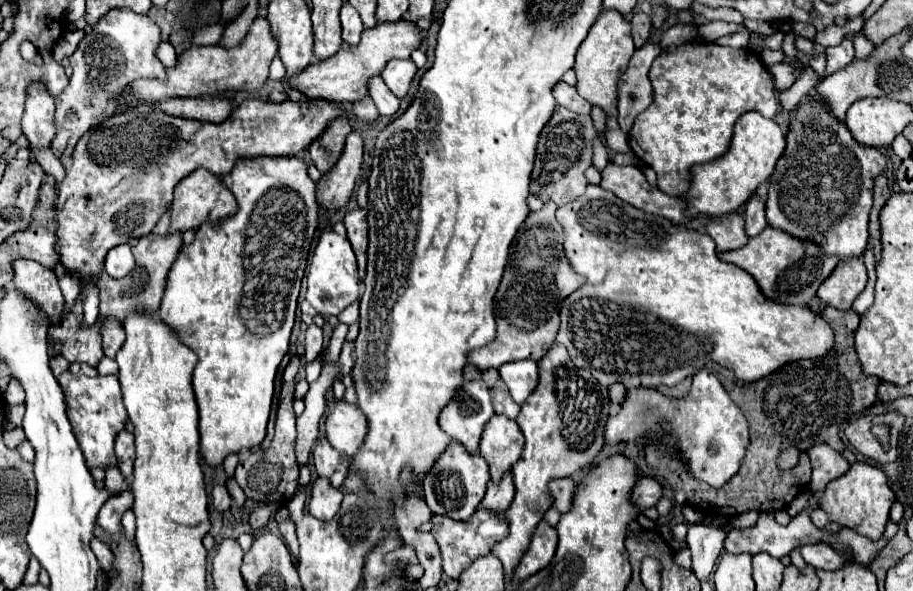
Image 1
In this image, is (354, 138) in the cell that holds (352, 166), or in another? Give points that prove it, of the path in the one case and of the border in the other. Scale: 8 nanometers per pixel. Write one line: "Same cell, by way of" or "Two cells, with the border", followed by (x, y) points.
Same cell, by way of (354, 152)

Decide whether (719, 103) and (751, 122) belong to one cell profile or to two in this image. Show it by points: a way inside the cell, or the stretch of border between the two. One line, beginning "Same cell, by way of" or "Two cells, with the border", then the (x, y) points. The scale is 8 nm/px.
Two cells, with the border (692, 180), (693, 168), (695, 166), (714, 162), (728, 152), (736, 121), (744, 113), (758, 112), (767, 119), (774, 119)

